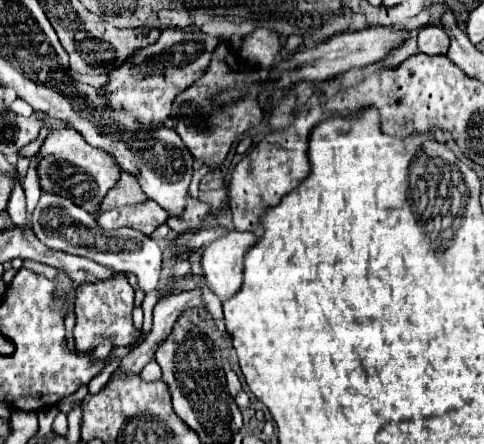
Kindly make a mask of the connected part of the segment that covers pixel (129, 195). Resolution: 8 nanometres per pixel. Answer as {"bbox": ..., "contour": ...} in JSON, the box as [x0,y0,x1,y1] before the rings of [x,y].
{"bbox":[96,171,148,215],"contour":[[[120,171],[118,185],[112,187],[106,193],[106,197],[100,203],[100,207],[98,207],[96,213],[100,215],[100,213],[104,213],[108,209],[120,209],[120,207],[128,207],[128,205],[140,205],[140,203],[146,203],[146,201],[148,201],[148,197],[140,189],[140,185],[136,181],[136,175]]]}

